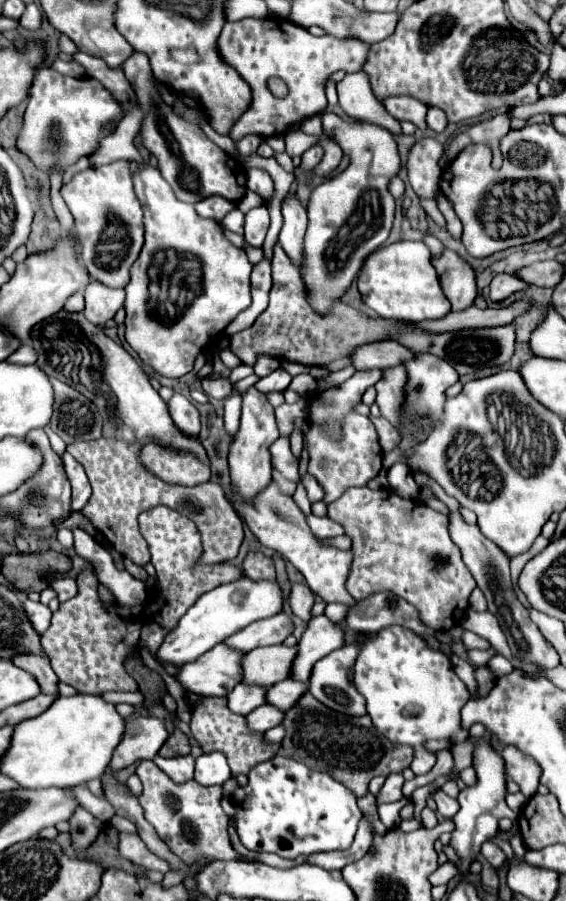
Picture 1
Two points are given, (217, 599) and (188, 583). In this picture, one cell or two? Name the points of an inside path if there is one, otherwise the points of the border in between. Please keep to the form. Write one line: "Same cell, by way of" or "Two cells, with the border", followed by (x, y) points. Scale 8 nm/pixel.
Two cells, with the border (185, 613), (207, 591), (212, 591), (215, 587), (219, 587), (219, 585), (237, 580)

